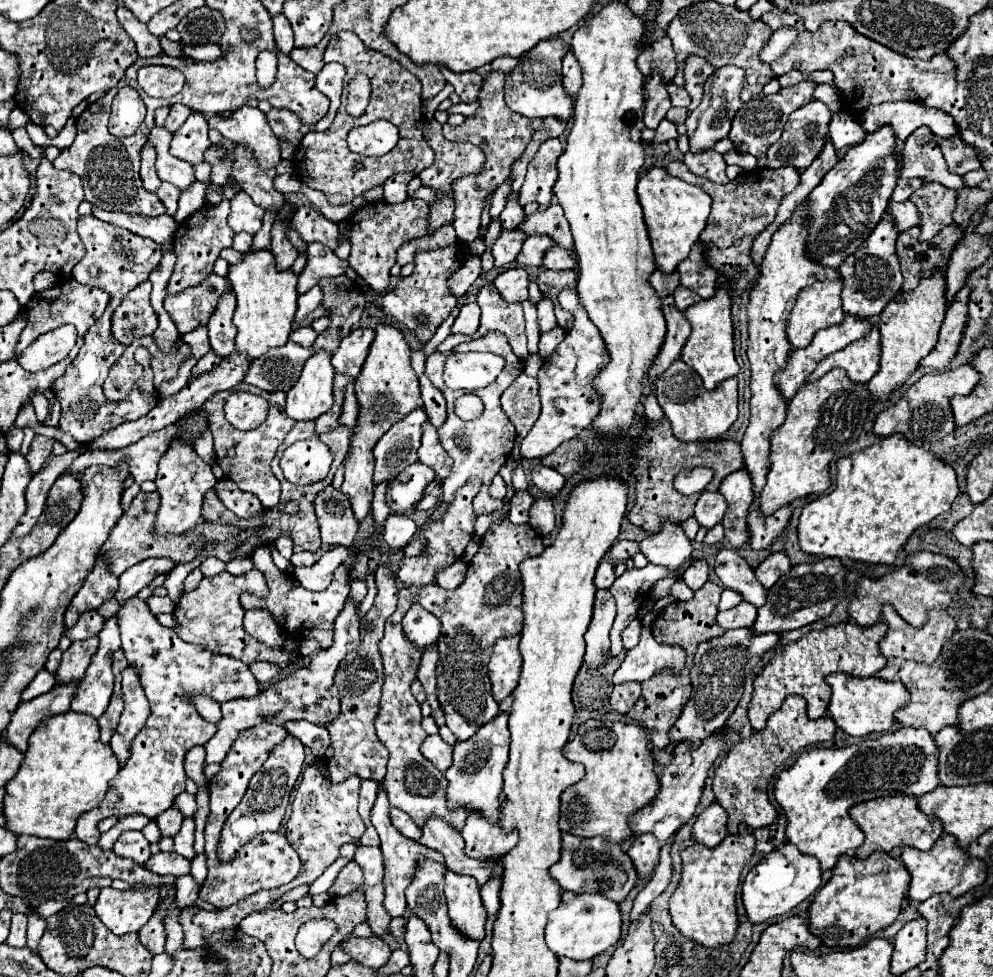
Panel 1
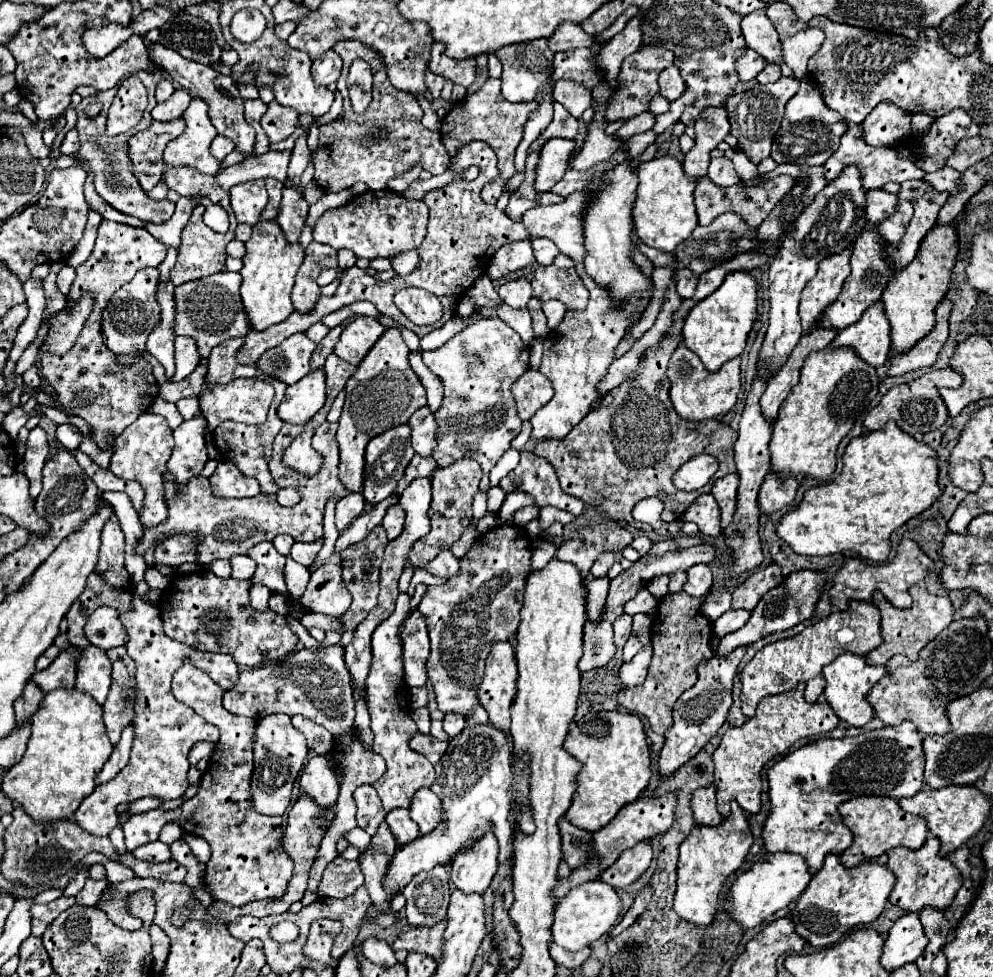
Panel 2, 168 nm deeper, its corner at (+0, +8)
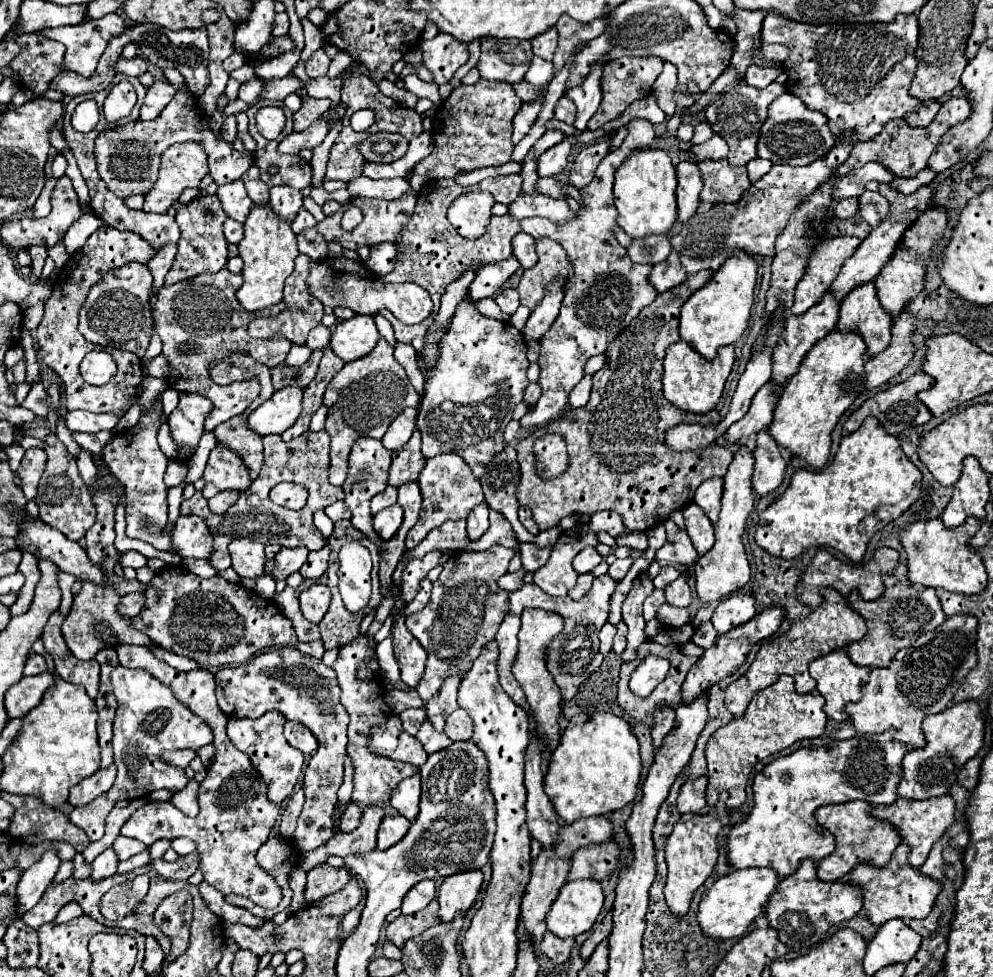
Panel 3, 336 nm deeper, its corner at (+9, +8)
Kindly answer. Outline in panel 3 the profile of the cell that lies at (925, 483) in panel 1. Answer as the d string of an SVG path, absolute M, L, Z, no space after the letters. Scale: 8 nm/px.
M867 417L855 433L841 439L839 451L835 453L831 465L817 473L797 471L793 475L789 489L759 515L755 541L767 553L783 559L795 559L811 547L833 547L845 553L851 561L859 563L867 551L871 537L895 521L899 515L903 515L921 497L921 485L923 475L903 453L899 439L889 435L875 417Z

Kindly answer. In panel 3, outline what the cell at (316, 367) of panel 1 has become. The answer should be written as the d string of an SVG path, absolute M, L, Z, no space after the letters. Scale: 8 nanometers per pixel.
M283 387L249 415L249 427L259 435L283 433L297 421L301 407L303 391L299 387Z

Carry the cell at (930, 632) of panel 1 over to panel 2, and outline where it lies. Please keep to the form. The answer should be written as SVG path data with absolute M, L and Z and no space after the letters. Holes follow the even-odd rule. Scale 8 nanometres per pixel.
M912 585L910 587L910 595L914 599L910 609L896 609L892 603L888 603L880 593L872 595L872 603L880 609L882 613L882 645L876 647L874 651L870 651L866 655L866 661L870 665L886 665L896 653L906 655L908 659L916 659L916 655L920 653L920 649L930 643L942 629L946 629L952 623L952 603L948 597L938 597L926 591L926 587L922 585ZM894 631L894 633L890 633ZM898 631L898 633L896 633Z

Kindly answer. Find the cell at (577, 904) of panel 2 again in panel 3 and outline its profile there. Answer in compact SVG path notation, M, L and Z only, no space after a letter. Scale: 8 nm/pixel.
M585 879L565 883L545 917L547 929L561 939L589 931L601 913L603 899L599 881Z

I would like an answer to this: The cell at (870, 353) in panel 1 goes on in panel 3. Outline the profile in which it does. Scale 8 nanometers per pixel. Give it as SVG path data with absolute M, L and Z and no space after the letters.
M875 283L855 287L841 305L837 329L841 333L855 331L863 337L869 355L879 355L891 341L891 317L881 307Z

